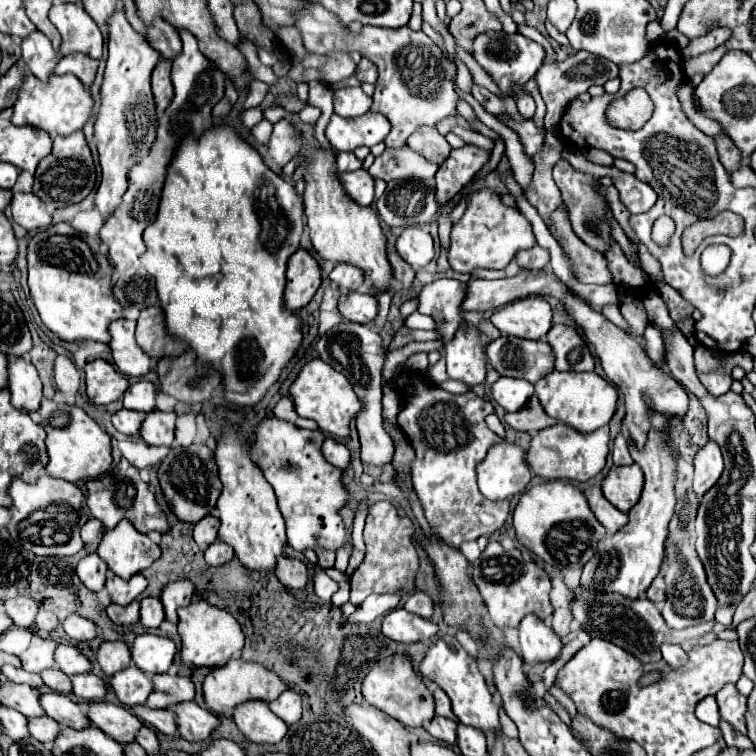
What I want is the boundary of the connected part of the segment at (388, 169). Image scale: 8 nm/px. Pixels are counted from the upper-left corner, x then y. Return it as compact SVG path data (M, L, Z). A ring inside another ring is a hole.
M403 146L399 150L385 148L381 156L375 158L369 172L375 178L381 178L385 182L391 182L395 178L403 176L415 176L415 178L433 178L437 172L437 164L427 162L421 154L415 154L409 146Z

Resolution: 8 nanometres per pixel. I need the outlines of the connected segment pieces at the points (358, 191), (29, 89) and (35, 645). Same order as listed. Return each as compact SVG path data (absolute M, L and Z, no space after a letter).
M355 170L355 172L343 172L339 174L343 188L347 194L361 206L373 204L373 190L375 190L375 178L367 170Z
M29 74L23 78L23 84L19 88L17 100L13 104L11 122L15 126L27 124L27 126L47 130L51 136L57 136L57 134L65 136L83 128L83 124L89 120L91 108L93 108L93 100L91 100L89 88L83 86L75 76L51 74L51 78L45 84L45 82L39 82L39 78L35 78L33 74Z
M33 634L31 646L19 656L23 670L27 672L41 672L45 668L53 668L55 660L53 660L53 652L57 648L55 640L45 640L37 634Z

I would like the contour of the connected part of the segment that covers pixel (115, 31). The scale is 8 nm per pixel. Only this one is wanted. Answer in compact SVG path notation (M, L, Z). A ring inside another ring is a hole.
M119 8L109 20L109 42L107 42L107 62L101 82L101 106L95 120L95 138L101 162L101 184L95 196L95 206L107 218L121 202L121 196L127 190L127 170L149 150L155 140L155 104L151 94L151 70L155 68L159 54L149 46L149 42L137 34L127 18L125 12ZM151 128L151 134L149 134Z

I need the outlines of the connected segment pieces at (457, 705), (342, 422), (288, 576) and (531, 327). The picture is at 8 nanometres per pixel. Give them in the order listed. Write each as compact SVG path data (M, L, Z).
M453 636L439 638L423 658L419 666L421 674L433 682L437 682L445 694L453 702L453 712L461 724L473 726L485 734L495 734L501 732L499 724L499 706L493 702L493 696L485 684L483 674L477 668L477 662L461 648L461 644Z
M319 358L311 360L305 364L293 382L289 396L295 402L295 410L301 418L311 418L319 424L321 432L337 436L337 438L347 438L349 436L349 424L351 420L361 412L361 402L357 394L353 392L351 382L337 370L333 370L329 364L321 362Z
M279 558L275 576L279 578L279 582L285 588L289 588L293 592L303 592L307 588L307 582L309 582L307 566L295 558Z
M527 296L507 304L491 316L501 334L527 340L543 340L551 324L551 306L543 296Z

